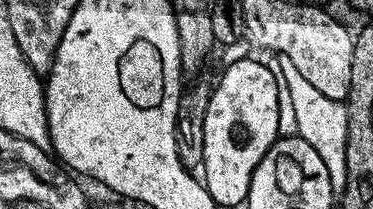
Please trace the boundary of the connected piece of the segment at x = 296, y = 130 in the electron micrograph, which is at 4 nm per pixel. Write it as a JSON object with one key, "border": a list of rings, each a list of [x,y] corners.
{"border":[[[278,56],[276,61],[275,69],[283,86],[280,95],[278,136],[298,136],[311,143],[319,159],[323,159],[323,164],[327,167],[327,175],[343,183],[347,177],[346,102],[327,99],[323,91],[318,91],[312,83],[307,83],[307,79],[303,79],[302,73],[295,68],[295,63],[291,63],[291,59]]]}

